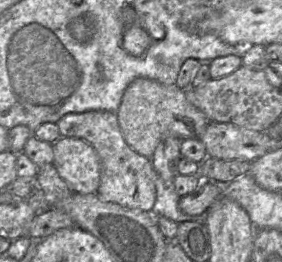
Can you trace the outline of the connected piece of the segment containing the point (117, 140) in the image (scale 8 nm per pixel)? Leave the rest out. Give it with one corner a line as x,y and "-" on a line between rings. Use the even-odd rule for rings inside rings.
116,112
69,113
57,125
61,137
80,138
95,149
101,166
100,185
96,193
103,201
117,203
127,209
151,212
156,200
155,180
158,174
150,159
138,154
126,143

